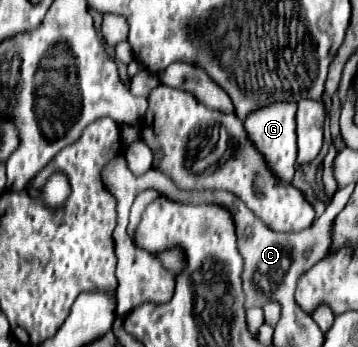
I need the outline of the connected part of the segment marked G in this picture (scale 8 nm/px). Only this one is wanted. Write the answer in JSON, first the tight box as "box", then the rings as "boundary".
{"box":[244,102,296,182],"boundary":[[[274,102],[272,106],[264,106],[246,116],[244,128],[256,148],[264,154],[270,170],[282,180],[290,182],[296,166],[296,104],[290,102]]]}

